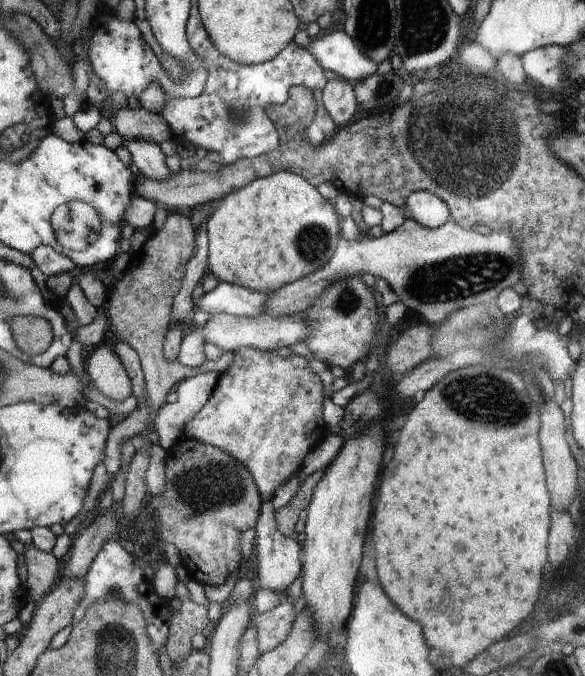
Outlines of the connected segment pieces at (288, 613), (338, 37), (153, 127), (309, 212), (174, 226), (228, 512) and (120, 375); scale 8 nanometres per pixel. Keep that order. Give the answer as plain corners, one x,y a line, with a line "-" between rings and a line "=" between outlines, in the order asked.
287,598
277,608
267,611
266,613
257,612
253,615
251,622
256,624
258,630
261,654
272,651
289,638
291,631
294,630
294,624
298,616
295,615
295,606
293,603
292,599
=
345,30
312,40
309,48
325,70
331,70
349,82
361,81
377,72
378,64
=
126,106
119,109
112,123
123,143
144,140
159,145
174,138
171,125
162,114
147,112
142,108
130,110
=
281,171
255,180
241,190
226,196
208,218
210,238
209,272
219,282
270,293
312,275
334,257
342,236
341,216
333,202
325,200
311,181
294,172
=
167,216
164,227
153,230
143,248
133,255
107,300
106,312
116,334
139,353
152,413
156,413
166,403
167,394
176,390
180,381
199,374
193,368
181,365
178,360
170,361
164,355
166,334
173,324
174,300
183,288
188,264
195,256
197,233
186,216
=
187,437
179,439
166,460
167,490
164,495
151,496
148,500
153,512
155,526
164,542
174,544
181,556
181,562
195,581
203,585
221,586
227,577
244,562
241,554
241,532
256,528
262,505
257,483
249,469
235,457
217,447
=
101,344
88,360
94,386
107,398
123,402
133,395
132,380
113,346

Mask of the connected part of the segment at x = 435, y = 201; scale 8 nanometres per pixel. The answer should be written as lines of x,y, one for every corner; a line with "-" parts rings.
421,190
415,191
409,196
406,215
411,216
427,228
436,229
451,220
452,212
442,198

